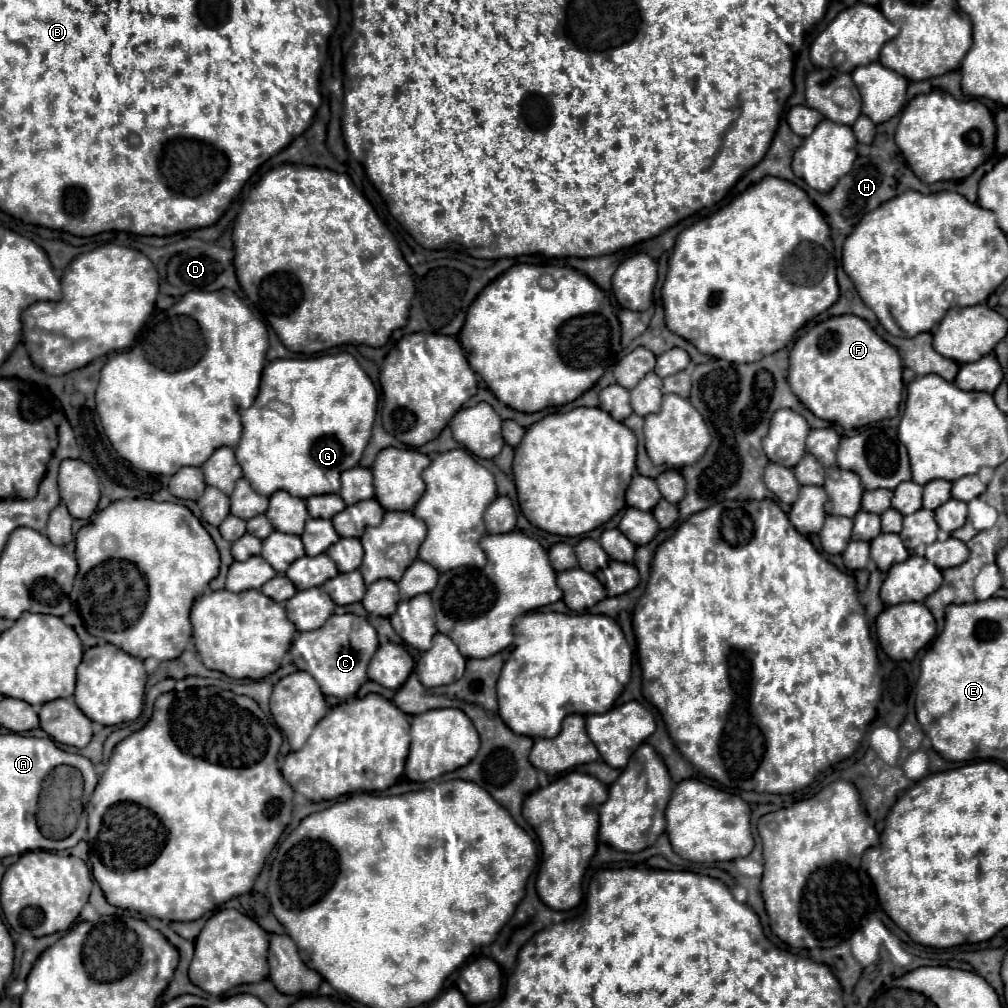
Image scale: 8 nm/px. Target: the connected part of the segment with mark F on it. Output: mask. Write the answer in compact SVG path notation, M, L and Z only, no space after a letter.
M844 314L816 324L796 340L790 350L788 384L814 416L854 430L898 414L902 373L898 350L886 344L864 318Z

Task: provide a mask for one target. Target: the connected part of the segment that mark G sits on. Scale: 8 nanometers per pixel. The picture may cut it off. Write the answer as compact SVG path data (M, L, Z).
M348 352L268 362L262 372L256 402L252 408L240 410L244 426L242 440L232 448L244 478L250 480L250 486L262 496L272 496L276 490L286 490L298 498L338 492L340 474L358 466L370 440L377 404L378 392L374 392L372 380Z

